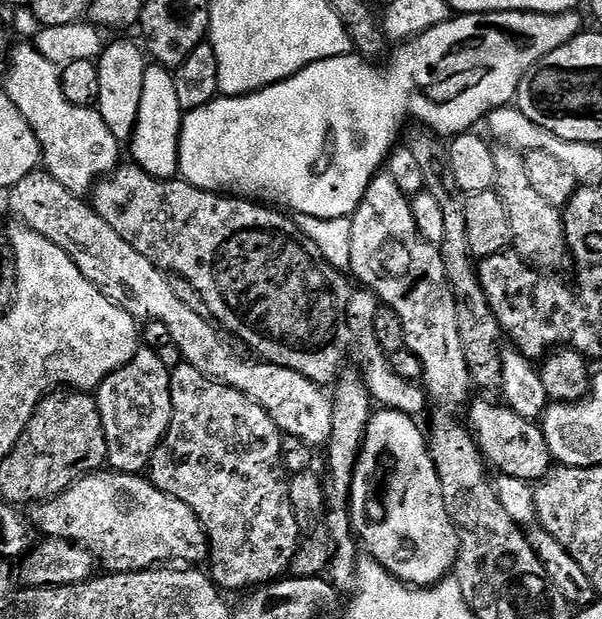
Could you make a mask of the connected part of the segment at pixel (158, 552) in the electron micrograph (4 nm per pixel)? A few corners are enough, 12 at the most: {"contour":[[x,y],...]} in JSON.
{"contour":[[144,475],[84,476],[32,509],[106,573],[197,566],[195,510]]}

